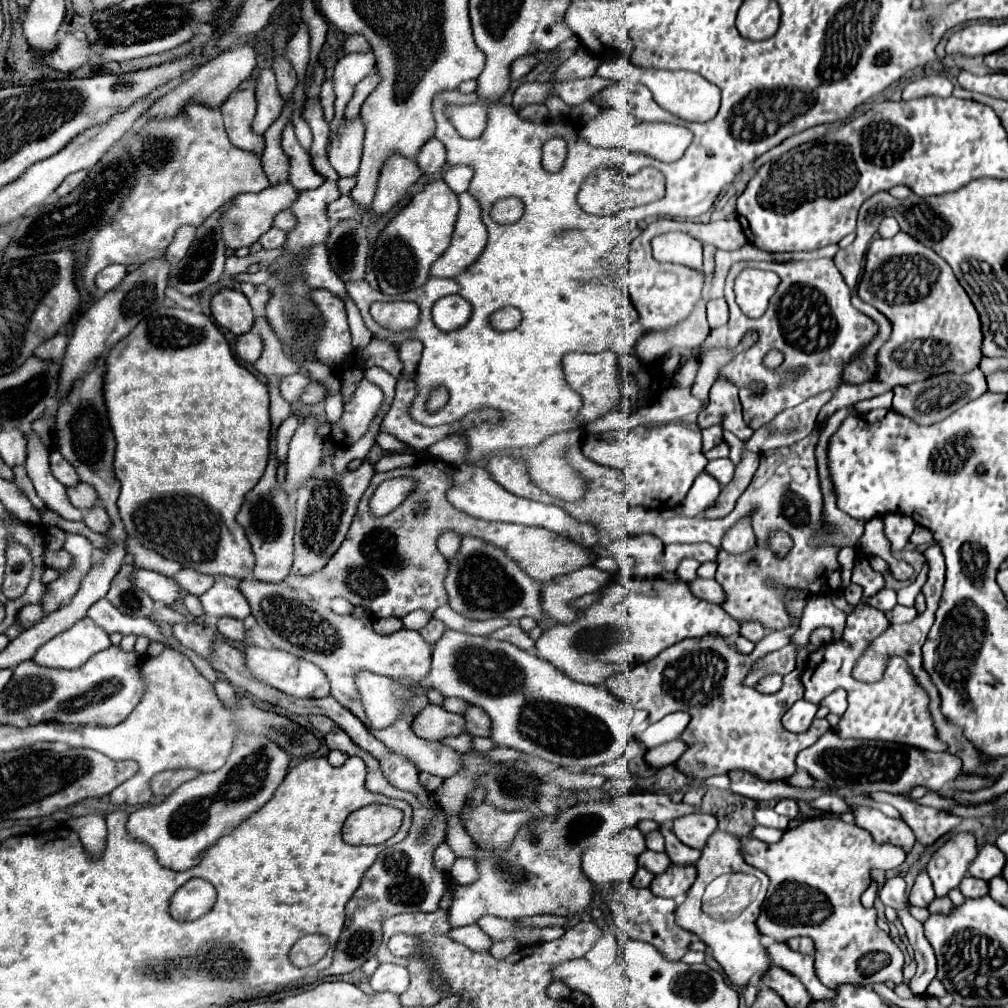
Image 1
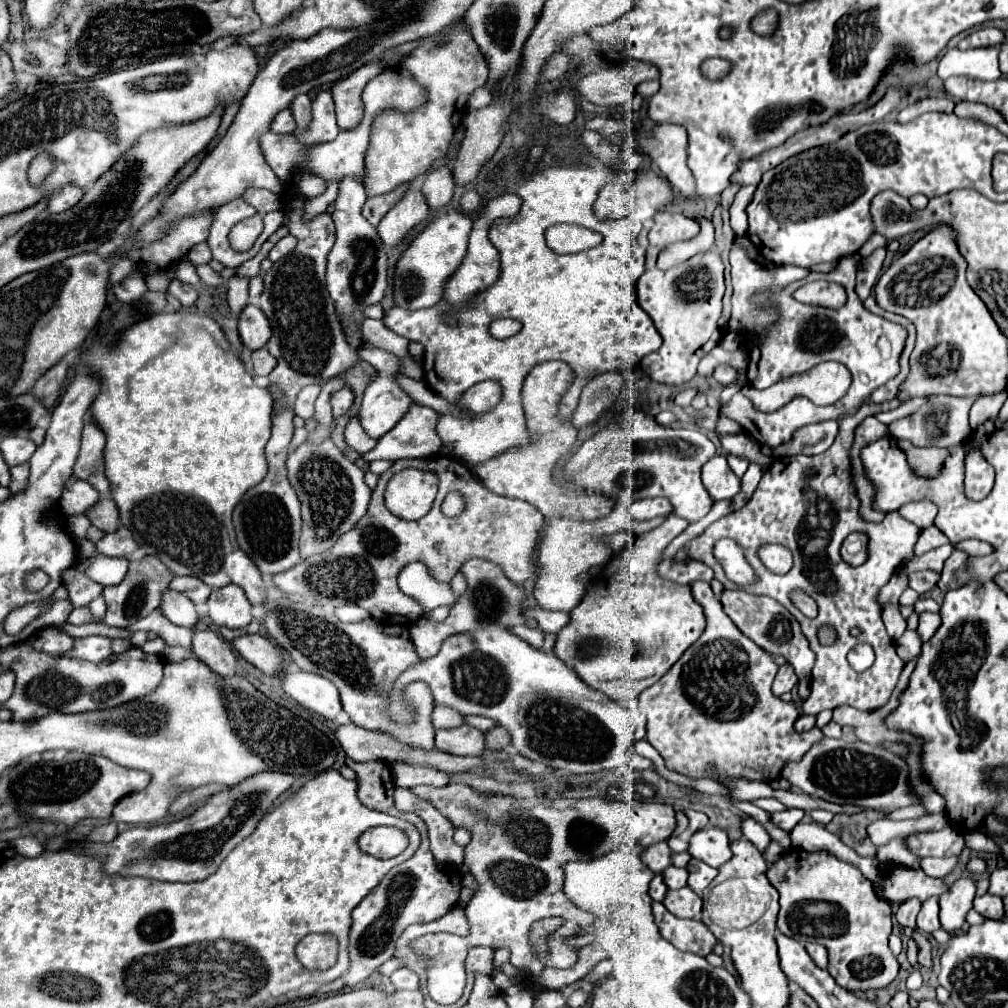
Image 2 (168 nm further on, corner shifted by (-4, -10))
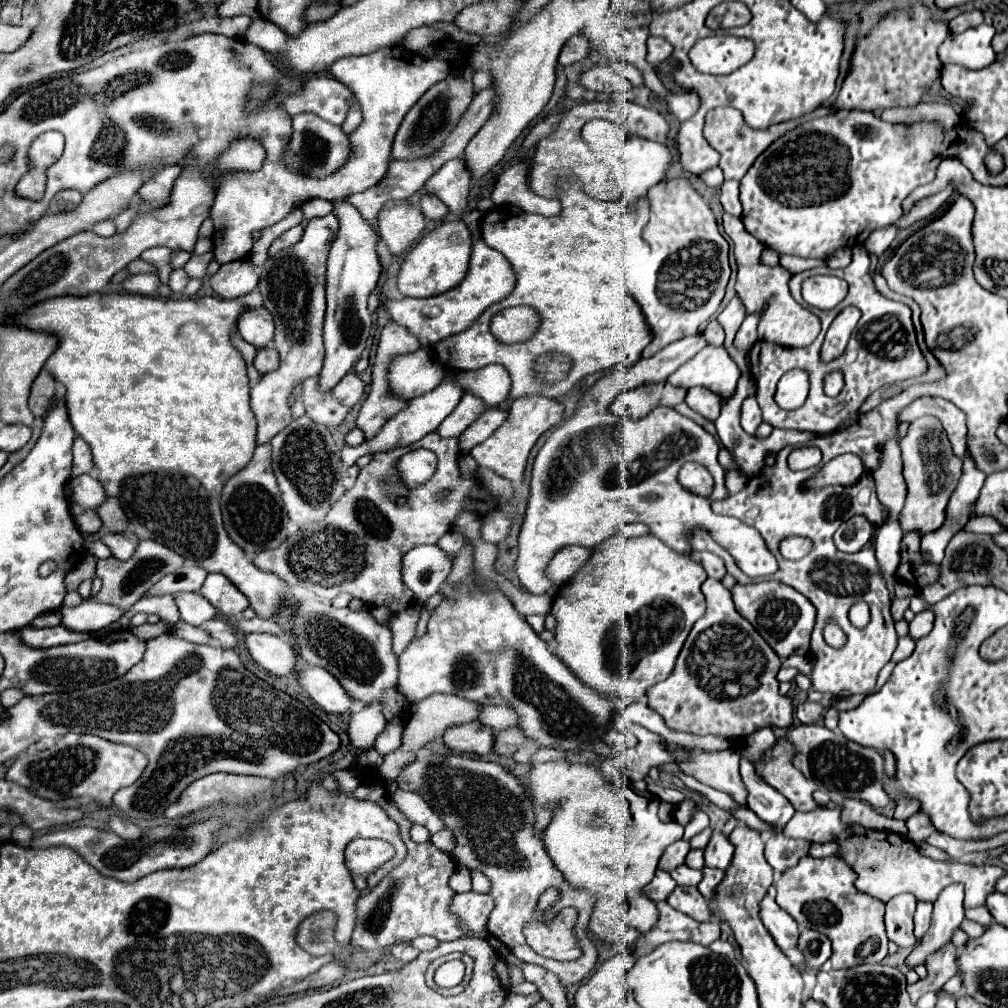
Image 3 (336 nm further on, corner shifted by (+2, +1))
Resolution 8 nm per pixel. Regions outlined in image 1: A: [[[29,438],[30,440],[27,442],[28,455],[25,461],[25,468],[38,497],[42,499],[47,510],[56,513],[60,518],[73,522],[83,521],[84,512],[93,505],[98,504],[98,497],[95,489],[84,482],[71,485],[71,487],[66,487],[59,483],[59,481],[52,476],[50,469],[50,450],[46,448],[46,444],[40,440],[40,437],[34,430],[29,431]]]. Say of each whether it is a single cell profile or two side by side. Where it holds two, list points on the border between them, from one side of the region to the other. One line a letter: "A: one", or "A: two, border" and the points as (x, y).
A: two, border (67, 487), (65, 489), (67, 498), (83, 512)

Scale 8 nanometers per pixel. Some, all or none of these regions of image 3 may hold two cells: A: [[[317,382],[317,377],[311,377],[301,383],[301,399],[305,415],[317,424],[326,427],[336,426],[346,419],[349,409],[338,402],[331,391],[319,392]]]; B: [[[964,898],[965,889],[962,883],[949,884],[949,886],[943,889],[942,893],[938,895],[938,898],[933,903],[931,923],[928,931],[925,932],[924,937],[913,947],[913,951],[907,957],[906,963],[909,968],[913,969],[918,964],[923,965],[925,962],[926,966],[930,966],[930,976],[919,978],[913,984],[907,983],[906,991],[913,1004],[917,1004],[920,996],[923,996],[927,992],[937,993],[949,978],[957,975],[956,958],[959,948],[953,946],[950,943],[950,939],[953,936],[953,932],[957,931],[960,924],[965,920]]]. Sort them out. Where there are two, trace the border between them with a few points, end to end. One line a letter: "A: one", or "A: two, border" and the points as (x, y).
A: one
B: two, border (949, 943), (934, 951), (925, 961)

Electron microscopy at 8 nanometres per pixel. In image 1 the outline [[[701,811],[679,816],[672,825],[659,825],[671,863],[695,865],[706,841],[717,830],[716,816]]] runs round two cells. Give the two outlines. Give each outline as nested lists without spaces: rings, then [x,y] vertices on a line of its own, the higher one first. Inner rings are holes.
[[[706,810],[704,813],[701,811],[679,816],[671,825],[671,830],[681,843],[699,850],[702,850],[718,825],[715,815],[709,814]]]
[[[659,825],[659,832],[664,836],[665,852],[670,858],[671,863],[680,865],[691,864],[695,865],[700,858],[701,850],[688,847],[681,843],[671,830],[671,825]]]

